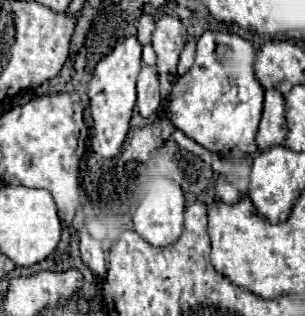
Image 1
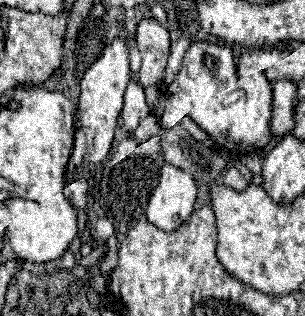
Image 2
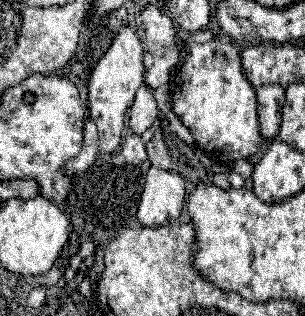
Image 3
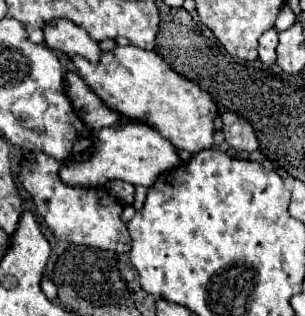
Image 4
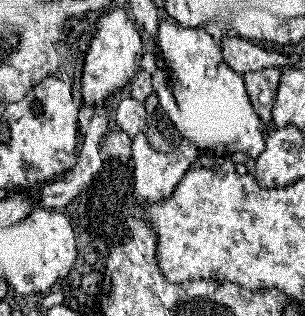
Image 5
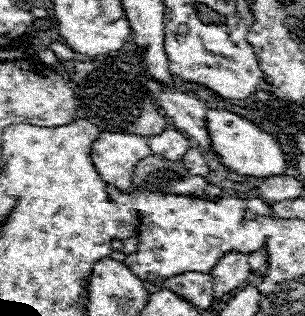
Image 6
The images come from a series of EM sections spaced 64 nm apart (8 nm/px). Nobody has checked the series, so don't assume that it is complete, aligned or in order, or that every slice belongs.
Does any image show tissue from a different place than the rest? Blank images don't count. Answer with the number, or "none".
4

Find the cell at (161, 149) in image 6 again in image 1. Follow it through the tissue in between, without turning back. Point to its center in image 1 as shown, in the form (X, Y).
(149, 96)

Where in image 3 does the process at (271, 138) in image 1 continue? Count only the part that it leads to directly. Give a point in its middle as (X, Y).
(270, 97)

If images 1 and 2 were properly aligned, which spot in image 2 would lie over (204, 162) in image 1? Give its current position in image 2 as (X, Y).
(215, 155)

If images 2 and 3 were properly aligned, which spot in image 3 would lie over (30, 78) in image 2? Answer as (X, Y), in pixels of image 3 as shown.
(41, 71)

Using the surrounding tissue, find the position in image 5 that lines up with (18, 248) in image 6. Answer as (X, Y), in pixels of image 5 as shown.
(276, 264)

